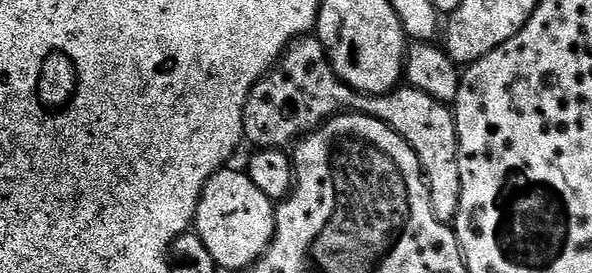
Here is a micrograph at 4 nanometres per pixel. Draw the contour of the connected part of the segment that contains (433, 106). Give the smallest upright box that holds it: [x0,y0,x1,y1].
[244,35,462,222]

